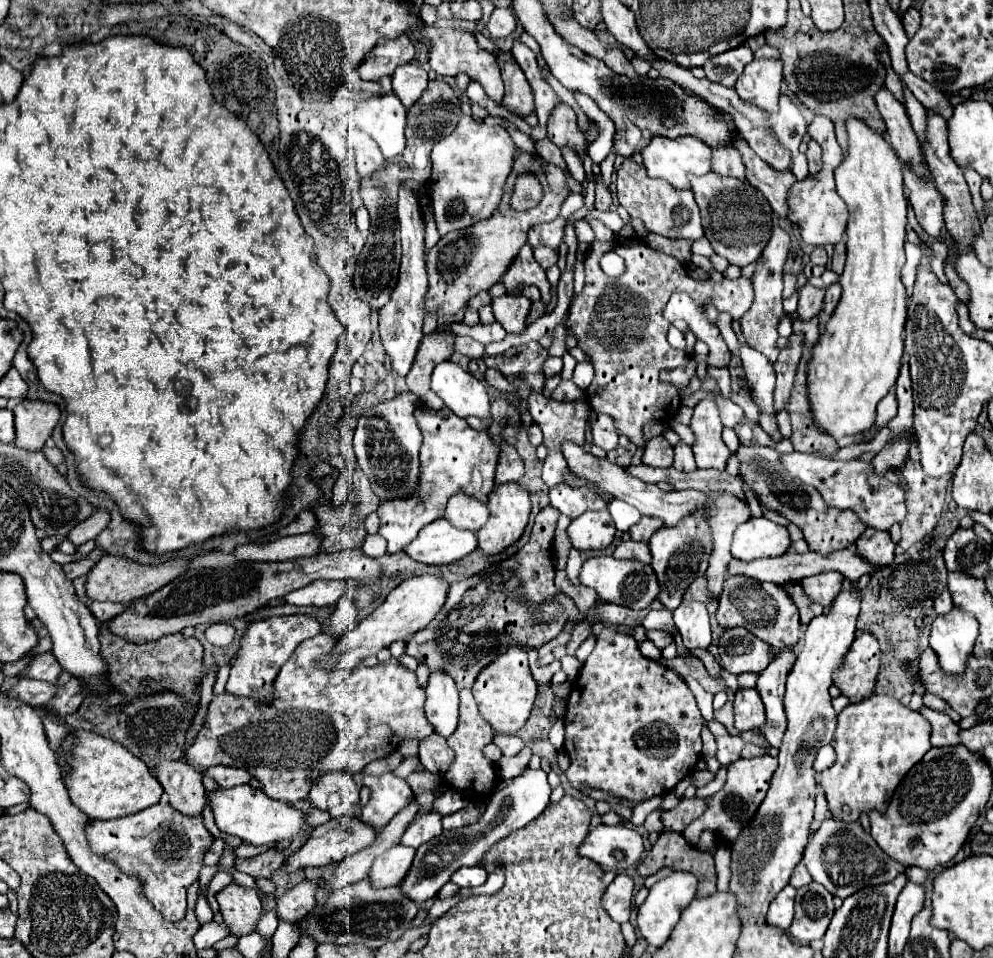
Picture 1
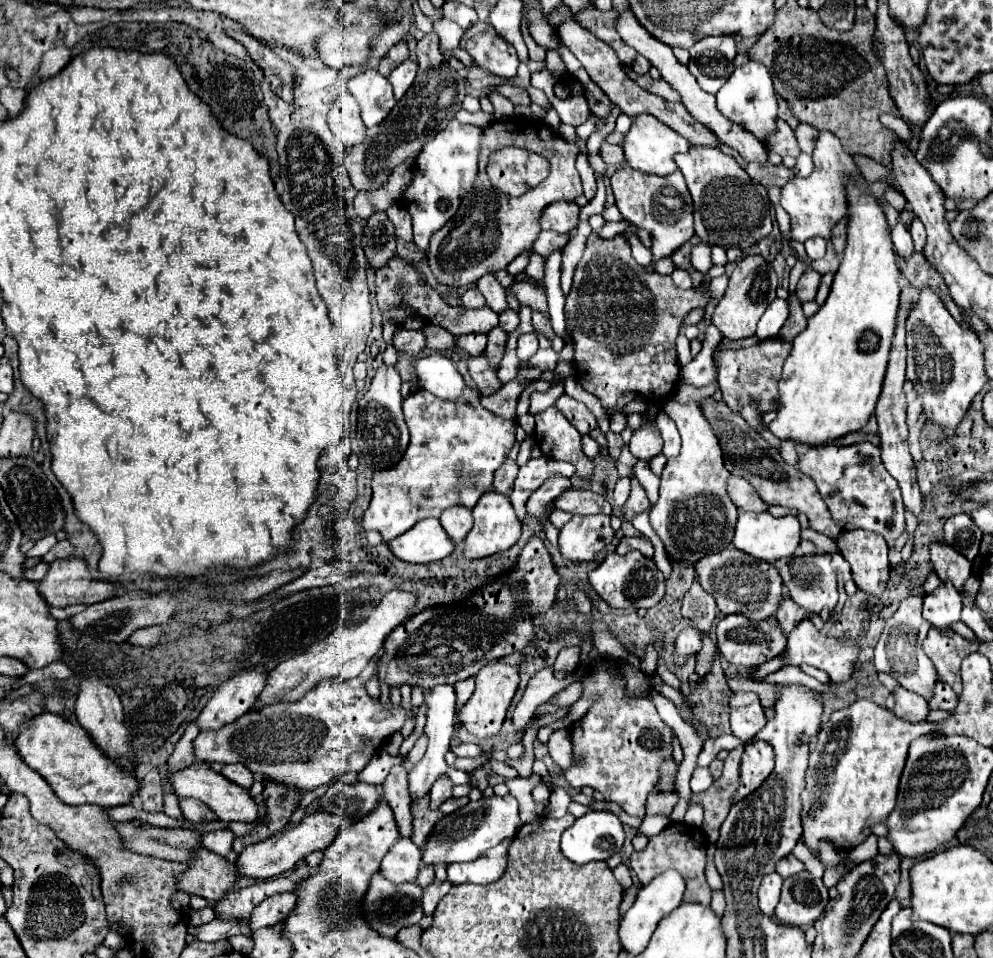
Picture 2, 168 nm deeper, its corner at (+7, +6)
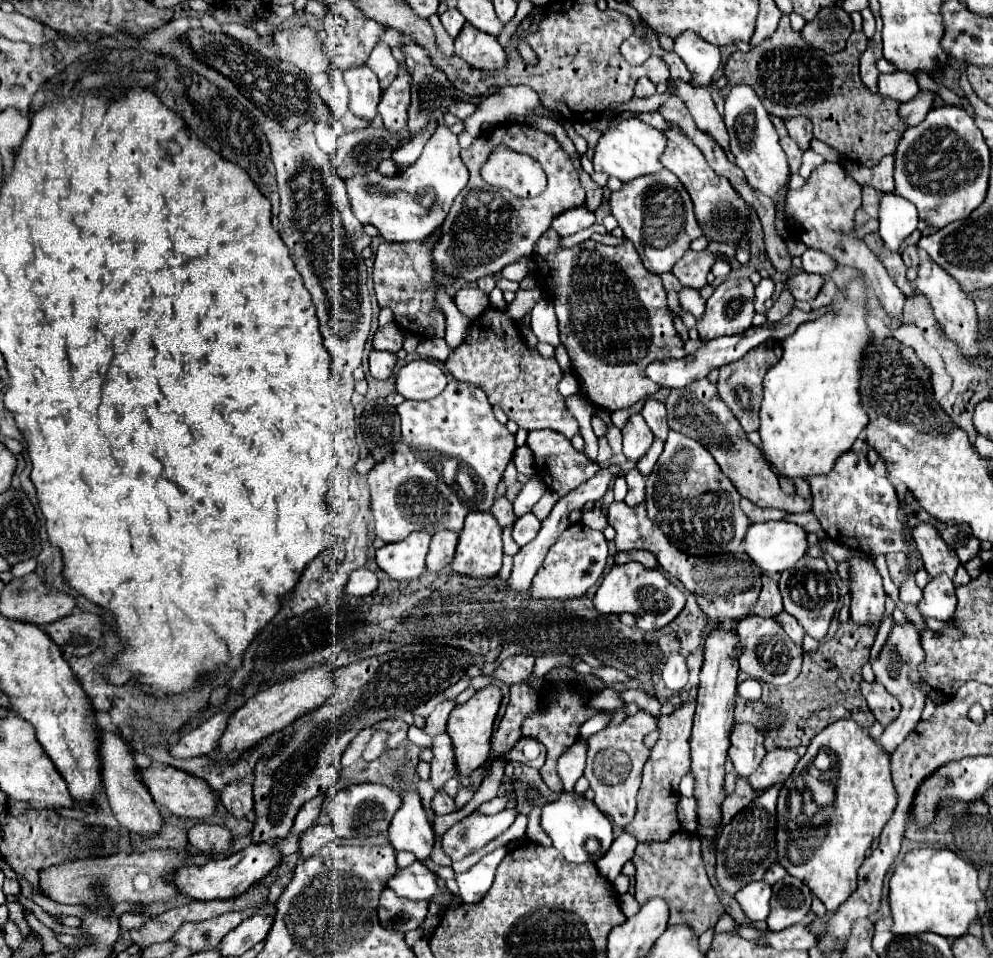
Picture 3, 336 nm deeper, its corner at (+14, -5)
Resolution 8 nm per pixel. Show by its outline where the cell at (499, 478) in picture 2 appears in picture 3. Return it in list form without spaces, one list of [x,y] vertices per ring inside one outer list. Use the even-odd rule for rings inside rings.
[[[497,497],[497,499],[495,499],[495,503],[493,503],[493,507],[491,507],[491,513],[493,513],[493,517],[497,519],[497,523],[499,523],[501,529],[515,525],[513,507],[511,507],[511,503],[509,503],[505,497]]]

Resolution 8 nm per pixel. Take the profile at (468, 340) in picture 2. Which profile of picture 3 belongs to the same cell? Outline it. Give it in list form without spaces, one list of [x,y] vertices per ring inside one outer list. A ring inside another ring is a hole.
[[[421,339],[417,345],[417,353],[425,359],[437,359],[437,361],[445,361],[451,353],[451,349],[447,347],[445,339]]]

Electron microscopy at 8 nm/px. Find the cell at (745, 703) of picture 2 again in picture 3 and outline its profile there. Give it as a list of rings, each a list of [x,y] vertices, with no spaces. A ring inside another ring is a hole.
[[[737,723],[731,733],[731,747],[729,757],[735,765],[735,771],[739,777],[751,777],[751,773],[757,771],[765,757],[765,745],[763,735],[757,731],[757,727],[749,723]]]

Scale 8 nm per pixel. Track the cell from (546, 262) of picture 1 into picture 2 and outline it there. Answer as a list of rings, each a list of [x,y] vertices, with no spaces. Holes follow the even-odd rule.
[[[540,232],[540,236],[536,238],[532,252],[540,254],[540,256],[550,256],[554,250],[564,248],[568,242],[568,234],[556,234],[556,232]]]

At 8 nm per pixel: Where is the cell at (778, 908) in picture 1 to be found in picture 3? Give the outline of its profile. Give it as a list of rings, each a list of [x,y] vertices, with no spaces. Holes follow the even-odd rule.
[[[753,881],[741,887],[735,893],[735,901],[741,905],[745,915],[751,921],[765,921],[769,915],[769,899],[771,899],[771,885],[765,881]]]

